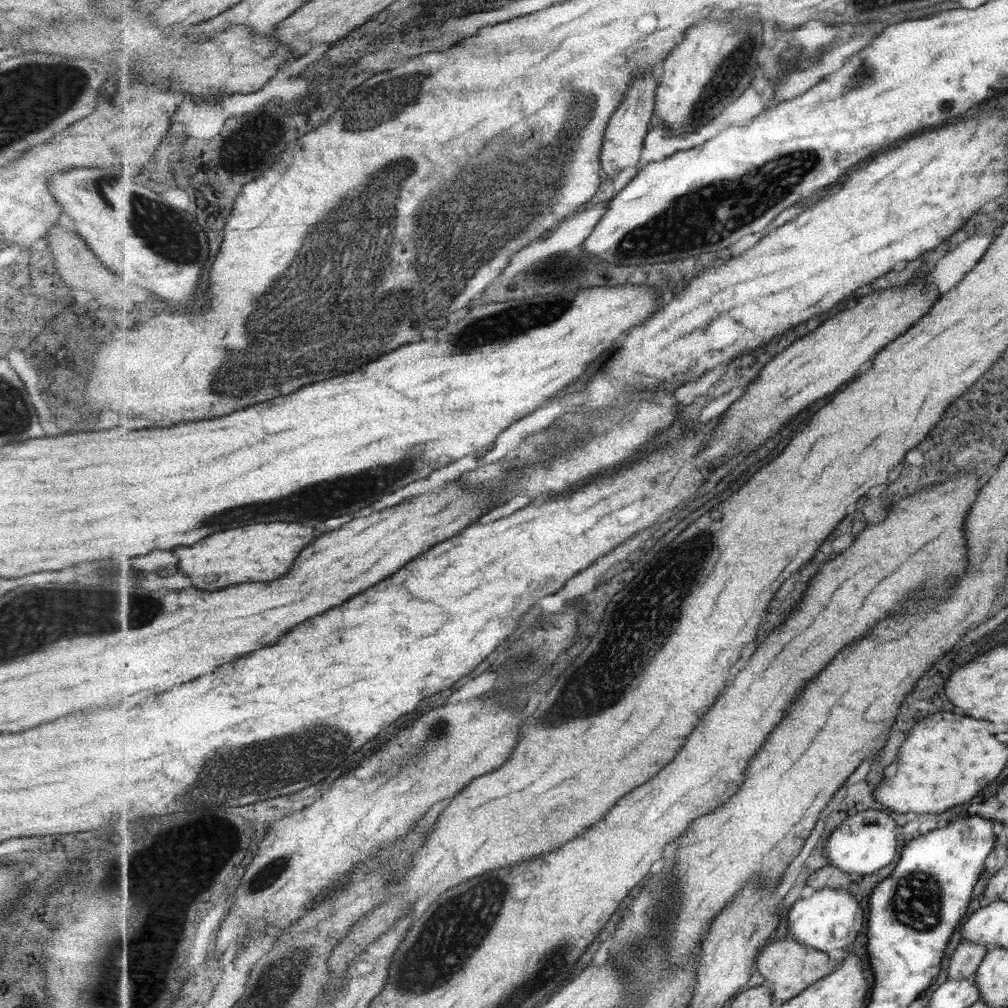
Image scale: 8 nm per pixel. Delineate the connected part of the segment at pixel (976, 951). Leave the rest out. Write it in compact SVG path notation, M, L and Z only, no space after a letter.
M962 942L951 955L947 978L965 979L975 975L991 949L983 944Z

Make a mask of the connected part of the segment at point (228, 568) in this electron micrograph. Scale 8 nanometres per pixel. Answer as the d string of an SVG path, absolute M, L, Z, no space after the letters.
M253 524L227 532L219 532L209 536L201 544L193 548L177 548L181 570L191 576L193 586L205 588L206 591L218 591L227 586L243 584L243 582L271 582L283 578L297 556L317 538L315 528L307 528L303 524Z

